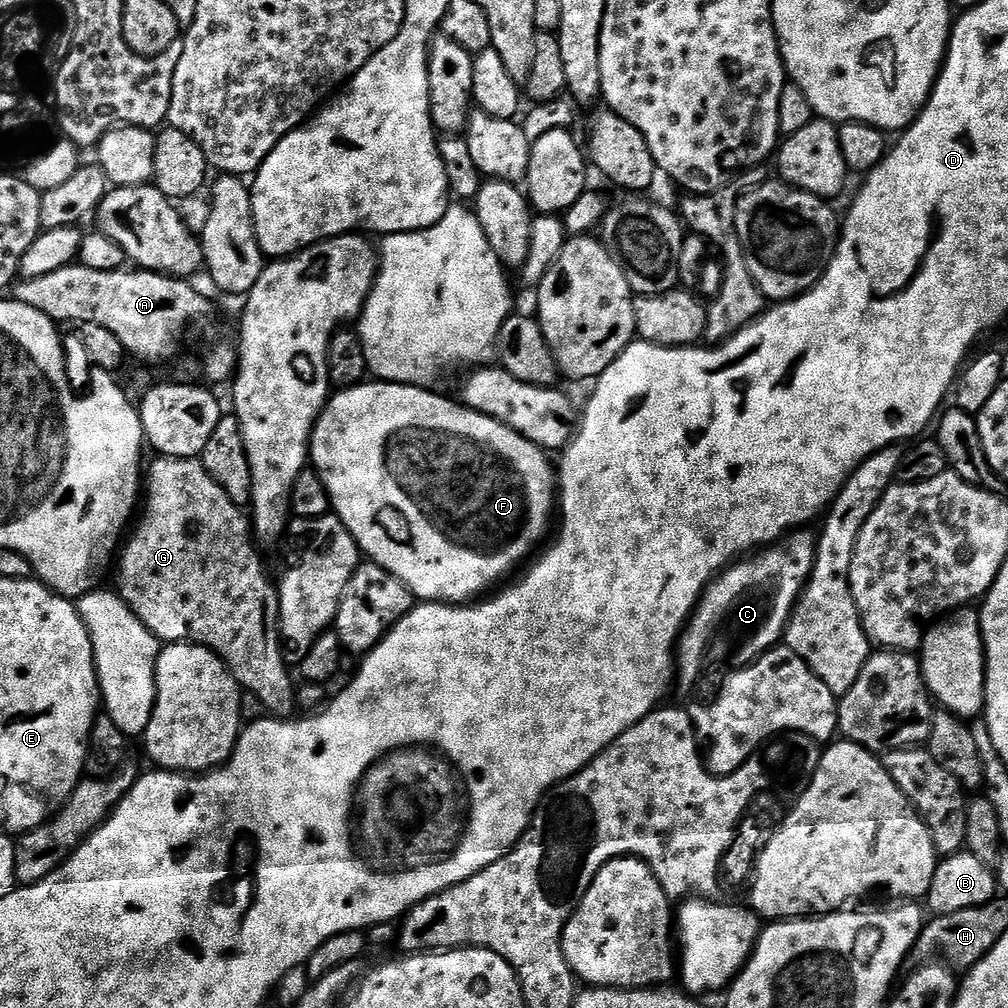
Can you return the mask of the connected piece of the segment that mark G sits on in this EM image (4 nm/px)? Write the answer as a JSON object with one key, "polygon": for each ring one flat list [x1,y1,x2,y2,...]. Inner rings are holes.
{"polygon":[[160,456,149,468,147,465,146,499,131,532,118,552,120,569,114,588,132,613,161,642,199,644,216,653,245,693,253,692,272,711,269,713,291,717,292,708,297,707,297,689,294,684,292,688,290,665,280,639,280,594,264,569,249,513,230,502,226,490,210,478,199,459]]}

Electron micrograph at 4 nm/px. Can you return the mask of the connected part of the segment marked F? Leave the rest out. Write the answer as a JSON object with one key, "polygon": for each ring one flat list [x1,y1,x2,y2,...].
{"polygon":[[361,382,358,384,353,384,351,388,342,388,339,389,329,399,328,403,325,404,324,409,320,412,320,416,316,419,316,425,312,427,312,443,310,445,310,464,317,474,320,475,320,480,326,486,328,491,328,502,331,508,331,511,338,517,340,521,346,526,346,530,350,530,350,534,356,540,356,545,359,546,361,553,371,563,382,566,386,570,390,570,390,574,394,574,402,582,406,582,406,586,413,592,417,598,417,601,420,602,447,602,457,606,467,605,469,602,475,601,477,598,483,597,484,591,487,588,495,589,503,576,511,577,513,573,517,571,516,567,519,566,520,560,527,561,529,557,533,555,532,547,543,538,544,535,549,532,554,524,554,509,558,504,558,476,554,471,554,464,550,461,549,453,545,452,543,448,539,448,534,442,530,442,526,438,522,438,522,434,518,434,514,430,510,430,510,426,506,426,502,422,498,422,494,418,490,418,486,414,481,412,475,412,472,408,466,408,463,404,457,402,455,399,447,400,444,396,439,396,438,393,432,392,436,390,429,390,424,386,417,386,415,384,390,384,387,382]]}

